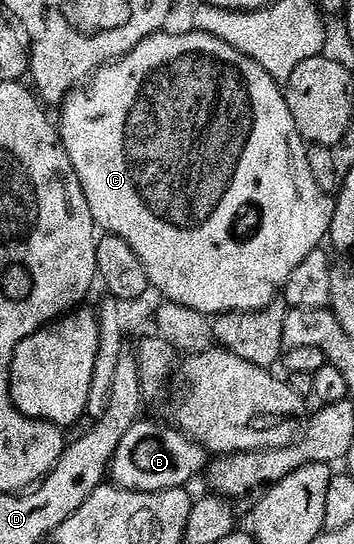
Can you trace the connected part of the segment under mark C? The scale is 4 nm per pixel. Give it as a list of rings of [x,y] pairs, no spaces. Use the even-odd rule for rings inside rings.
[[[159,31],[151,35],[151,37],[145,37],[143,41],[136,43],[136,47],[128,50],[123,57],[119,57],[101,66],[93,74],[92,80],[89,82],[89,84],[91,83],[90,89],[82,90],[81,87],[75,87],[62,98],[60,102],[62,114],[56,117],[58,133],[62,137],[62,146],[64,147],[64,151],[68,151],[68,159],[80,179],[80,187],[84,191],[84,199],[88,199],[88,211],[92,211],[92,219],[94,220],[95,226],[99,230],[124,239],[132,247],[132,251],[136,251],[140,263],[144,263],[147,282],[165,300],[175,301],[184,307],[195,309],[207,315],[259,309],[267,305],[268,302],[275,300],[276,287],[282,286],[288,279],[288,275],[292,275],[292,269],[296,267],[296,263],[300,263],[300,259],[304,259],[304,255],[308,255],[308,251],[319,248],[327,240],[330,231],[330,220],[334,214],[334,201],[332,200],[331,194],[322,193],[320,187],[316,187],[316,179],[312,179],[312,171],[308,171],[308,159],[306,158],[307,142],[303,141],[302,136],[296,131],[296,123],[292,123],[292,111],[288,111],[286,95],[280,88],[279,82],[274,81],[272,75],[268,75],[268,71],[264,71],[264,67],[260,67],[260,63],[248,59],[248,55],[236,51],[236,47],[228,47],[228,43],[216,39],[216,35],[208,35],[207,33],[197,31],[189,31],[190,33],[166,32]]]

